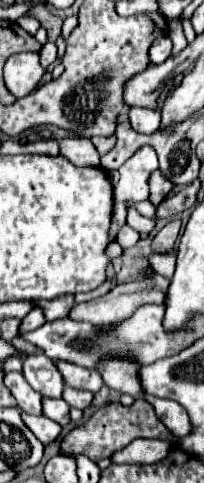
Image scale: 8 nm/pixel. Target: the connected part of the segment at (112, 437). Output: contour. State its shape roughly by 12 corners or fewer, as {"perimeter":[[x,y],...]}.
{"perimeter":[[145,400],[99,408],[61,450],[93,462],[135,438],[173,438]]}

